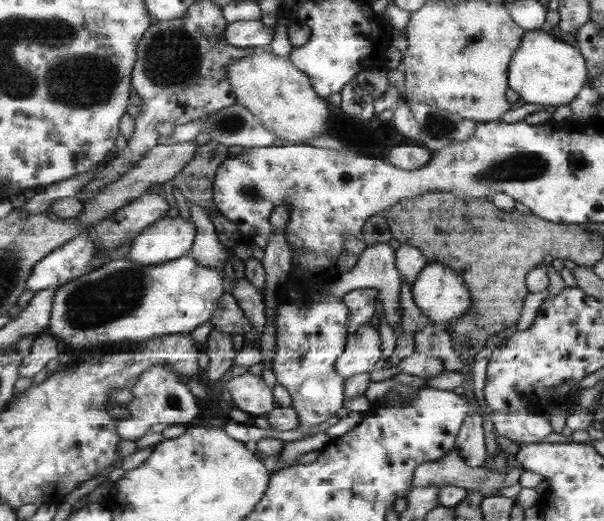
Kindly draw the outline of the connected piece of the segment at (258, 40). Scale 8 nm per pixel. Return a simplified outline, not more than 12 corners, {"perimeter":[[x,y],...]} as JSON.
{"perimeter":[[260,20],[228,23],[226,43],[268,47],[274,28]]}

